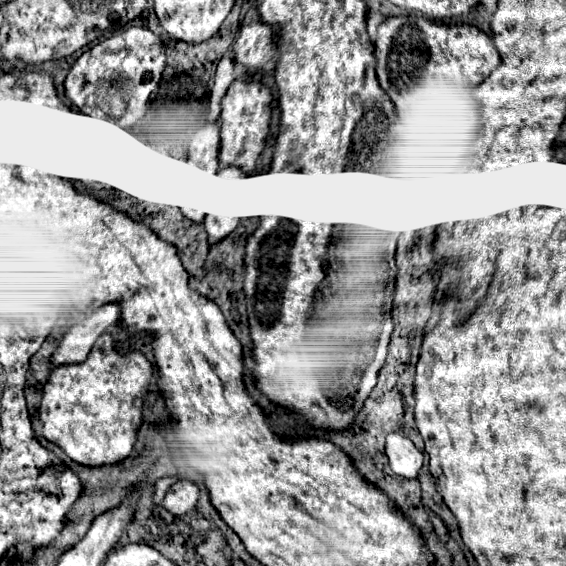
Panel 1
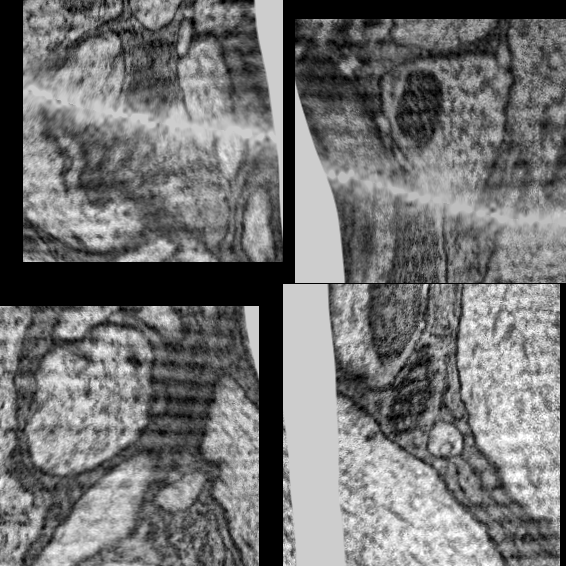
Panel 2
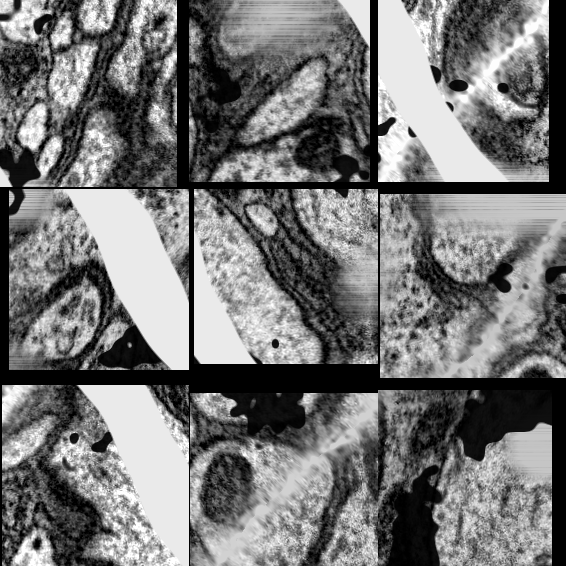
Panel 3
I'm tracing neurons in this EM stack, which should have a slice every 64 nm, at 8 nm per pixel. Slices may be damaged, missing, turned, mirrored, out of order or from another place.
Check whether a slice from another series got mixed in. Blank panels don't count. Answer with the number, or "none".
none

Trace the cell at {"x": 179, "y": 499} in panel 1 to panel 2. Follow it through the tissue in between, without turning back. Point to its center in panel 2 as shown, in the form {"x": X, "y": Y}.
{"x": 178, "y": 496}

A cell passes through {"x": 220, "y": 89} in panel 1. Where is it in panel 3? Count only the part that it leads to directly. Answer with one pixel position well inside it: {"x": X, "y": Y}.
{"x": 64, "y": 33}

